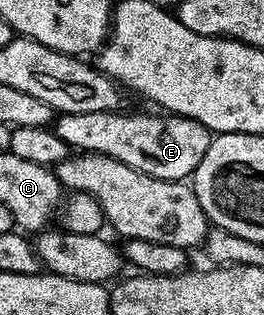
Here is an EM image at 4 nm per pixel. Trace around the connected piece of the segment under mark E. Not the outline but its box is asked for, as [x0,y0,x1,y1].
[52,110,212,180]

